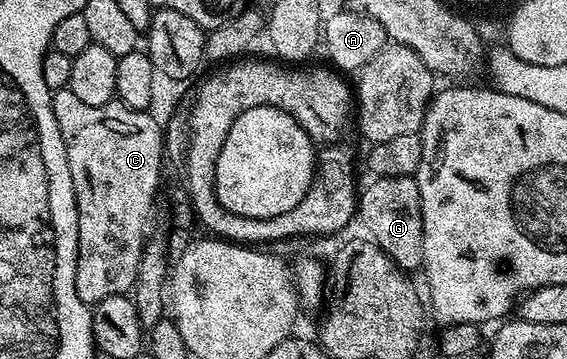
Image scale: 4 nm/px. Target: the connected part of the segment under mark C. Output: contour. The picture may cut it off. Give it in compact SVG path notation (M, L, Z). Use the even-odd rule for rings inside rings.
M63 88L52 94L52 109L54 118L58 122L58 130L62 134L62 142L66 146L66 162L70 166L70 178L74 182L74 194L76 195L76 209L78 210L78 250L76 251L76 289L78 298L89 306L102 302L102 298L122 296L131 293L136 287L136 275L138 274L138 262L144 253L146 235L144 227L148 224L148 215L152 212L152 202L156 198L156 186L160 182L160 163L166 160L166 136L162 131L162 124L155 120L151 111L139 112L130 106L119 102L113 102L106 106L86 106L73 94L69 88Z

